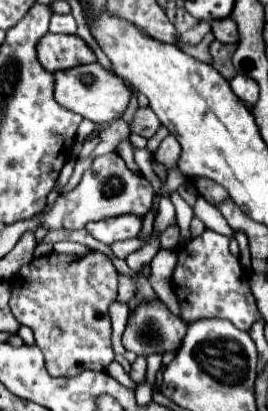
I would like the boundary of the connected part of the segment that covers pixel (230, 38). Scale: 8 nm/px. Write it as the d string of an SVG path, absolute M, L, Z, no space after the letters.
M232 17L212 21L212 33L222 43L238 43L238 25L232 21Z

